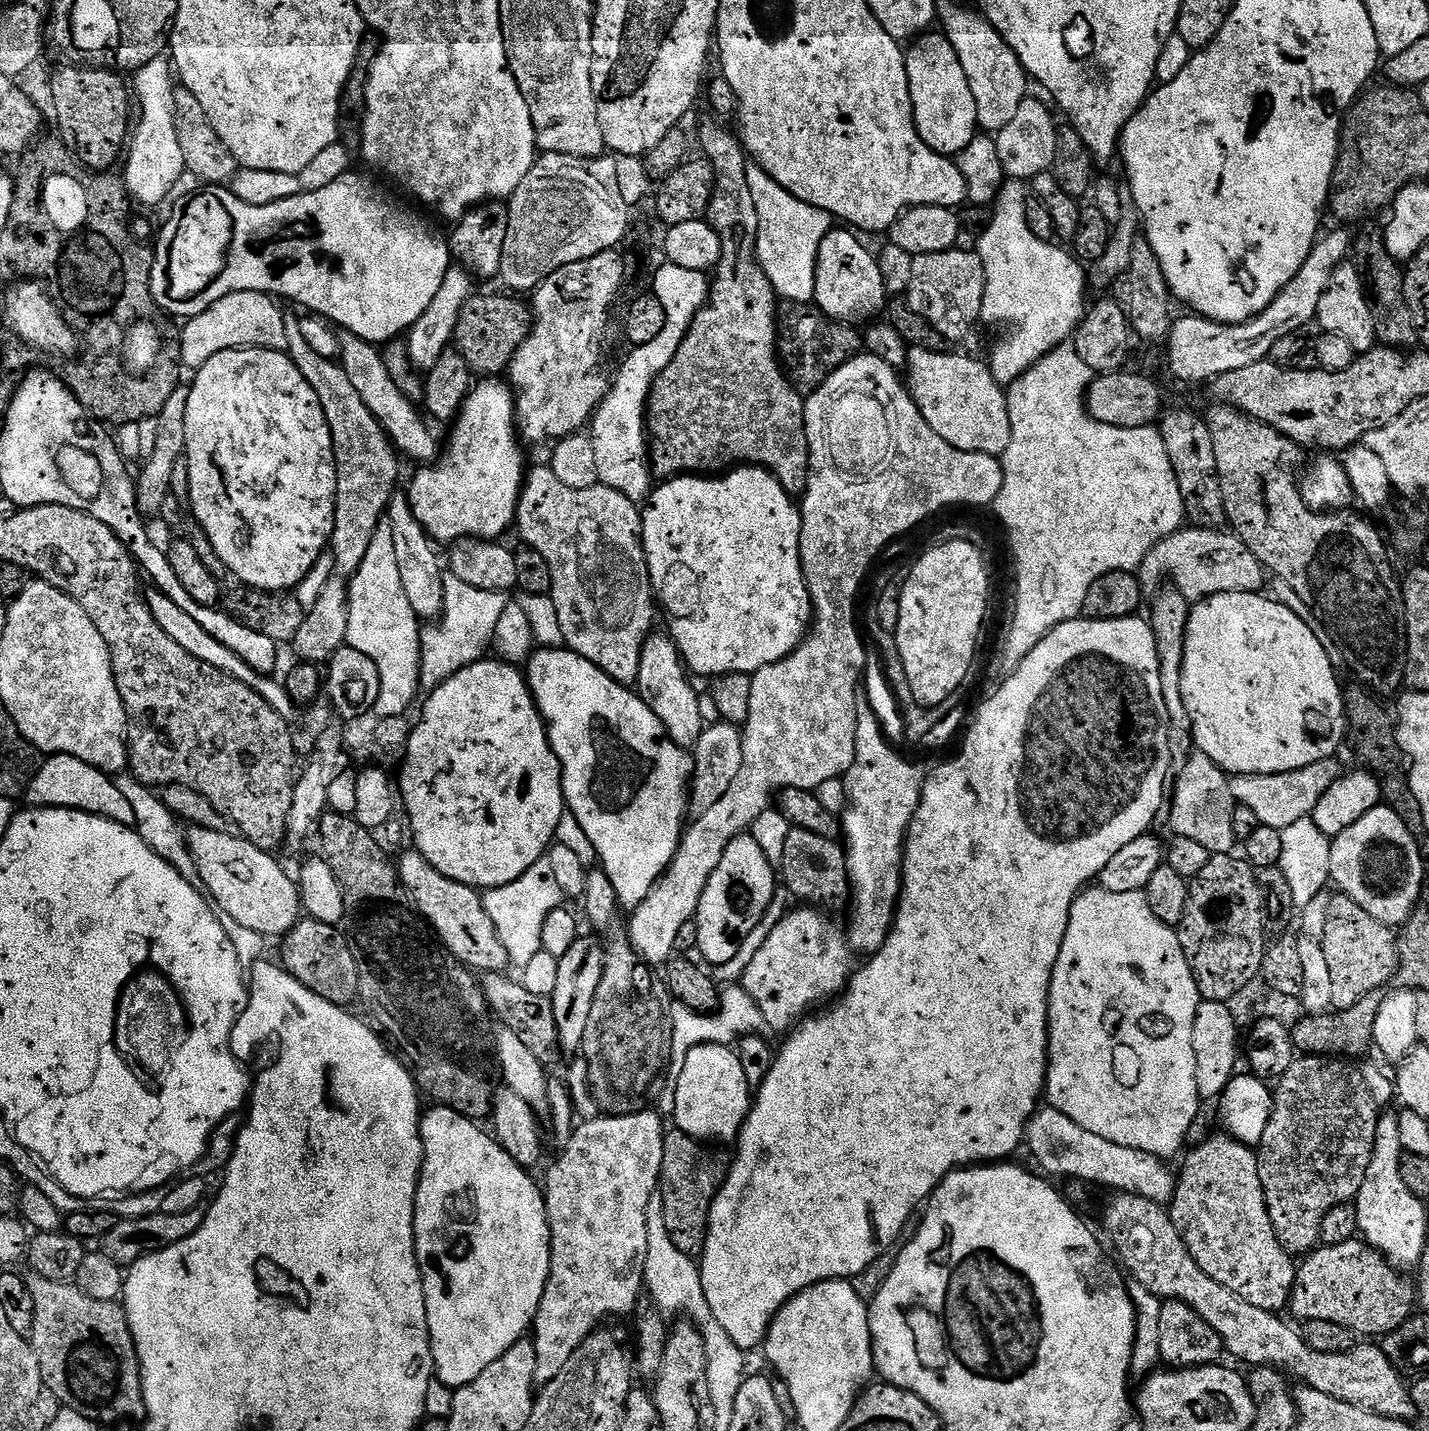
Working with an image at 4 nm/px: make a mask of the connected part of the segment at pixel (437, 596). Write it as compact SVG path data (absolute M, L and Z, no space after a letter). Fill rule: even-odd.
M397 490L392 493L386 519L390 522L390 534L394 534L394 558L398 561L402 590L406 590L406 602L410 602L410 606L421 621L435 621L444 610L444 577L446 575L442 556L436 553L437 545L422 526L422 522L414 518L414 510L410 510L410 502L403 491Z

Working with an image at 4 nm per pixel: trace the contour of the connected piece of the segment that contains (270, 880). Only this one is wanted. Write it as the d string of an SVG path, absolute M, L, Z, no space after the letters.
M195 826L189 827L187 833L190 854L194 854L194 862L198 862L198 874L202 882L206 882L207 895L211 897L220 912L230 914L230 918L242 922L242 926L250 926L250 930L262 934L265 938L283 937L284 933L289 932L297 920L301 919L302 905L297 881L293 877L292 880L288 877L287 870L275 860L277 857L273 853L263 852L258 846L240 836L231 836Z

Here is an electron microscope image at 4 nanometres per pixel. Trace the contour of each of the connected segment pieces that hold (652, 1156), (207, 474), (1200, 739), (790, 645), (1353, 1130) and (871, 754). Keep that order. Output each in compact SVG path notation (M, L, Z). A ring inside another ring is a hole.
M656 1110L635 1112L629 1116L601 1114L577 1123L567 1137L564 1153L549 1166L548 1177L542 1180L552 1257L546 1290L542 1290L542 1302L538 1302L532 1340L538 1358L534 1366L537 1385L549 1384L558 1370L570 1362L574 1350L578 1350L585 1338L603 1325L600 1323L607 1316L627 1317L632 1314L636 1300L642 1295L648 1207L658 1192L664 1153L666 1125L659 1114Z
M239 348L238 350L222 350L222 354L214 354L206 366L195 369L196 376L190 381L190 403L186 409L186 442L188 450L188 477L190 478L191 515L196 516L196 524L208 536L210 544L218 558L225 563L229 573L240 579L241 585L257 588L263 592L288 592L294 590L304 581L306 574L315 564L321 563L320 556L329 551L334 530L334 510L336 509L336 463L332 453L332 435L326 422L326 414L320 405L318 394L314 394L314 386L302 378L302 370L294 366L287 352L275 352L265 348Z
M1231 592L1230 594L1218 594L1211 596L1208 600L1201 600L1192 604L1192 613L1188 619L1186 626L1186 652L1182 658L1182 698L1186 698L1186 710L1190 710L1190 722L1192 723L1192 739L1195 747L1202 754L1206 754L1206 758L1210 758L1220 767L1229 777L1234 776L1253 776L1254 774L1282 774L1290 770L1298 770L1302 766L1310 766L1310 762L1322 762L1322 758L1333 758L1337 755L1336 751L1340 748L1340 743L1345 743L1346 729L1349 725L1348 717L1344 714L1344 694L1342 684L1336 681L1338 670L1330 662L1330 658L1326 654L1326 650L1322 650L1322 642L1320 641L1321 633L1315 632L1317 629L1313 625L1308 624L1302 618L1298 618L1298 614L1294 614L1294 610L1290 610L1287 606L1280 603L1275 598L1269 598L1260 592Z
M736 466L723 474L681 474L665 479L661 486L653 487L642 508L642 538L646 550L646 562L652 579L652 591L655 599L668 611L669 622L667 631L680 651L689 673L707 678L725 676L735 672L749 674L762 670L766 666L778 663L790 655L803 642L810 631L812 623L812 599L804 581L804 571L800 561L800 509L797 501L789 496L765 468L755 466Z
M1303 1055L1296 1057L1286 1074L1279 1077L1273 1091L1272 1110L1270 1121L1266 1124L1262 1142L1256 1148L1256 1161L1258 1162L1258 1174L1262 1179L1264 1196L1267 1198L1267 1212L1270 1214L1271 1224L1282 1246L1294 1256L1300 1256L1313 1251L1320 1241L1322 1219L1334 1208L1334 1206L1351 1203L1361 1189L1362 1182L1368 1177L1370 1158L1373 1157L1374 1142L1377 1138L1377 1122L1380 1117L1380 1106L1374 1102L1370 1090L1367 1089L1363 1069L1354 1066L1351 1061L1339 1057L1323 1057Z
M861 690L856 694L856 709L858 710L858 730L856 731L856 749L854 750L854 762L846 774L848 785L848 807L842 813L842 836L846 843L846 855L848 857L848 879L850 881L850 905L852 904L852 929L847 929L846 939L857 953L871 954L878 951L886 942L888 932L892 929L892 919L896 916L896 903L900 901L900 882L902 879L902 865L904 862L904 840L908 837L908 827L914 818L914 814L920 805L920 796L924 793L925 773L920 773L918 769L912 768L908 760L903 760L890 745L884 741L884 732L880 729L880 724L876 721L876 712L872 709L872 704L868 701L867 691Z

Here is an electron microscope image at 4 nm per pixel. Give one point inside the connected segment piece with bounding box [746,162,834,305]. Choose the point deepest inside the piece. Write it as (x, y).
(790, 232)

